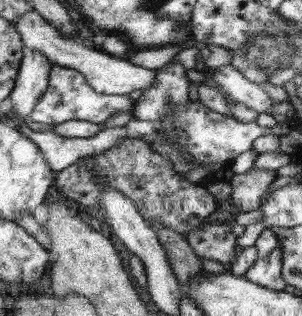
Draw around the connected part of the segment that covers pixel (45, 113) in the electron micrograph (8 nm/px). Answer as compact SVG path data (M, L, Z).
M52 64L49 73L48 87L38 100L38 106L31 112L29 118L39 122L41 126L56 125L66 120L84 120L102 124L111 118L115 112L131 112L134 114L135 102L124 94L101 94L89 86L86 78L74 68Z

